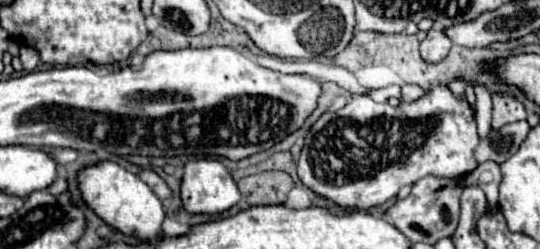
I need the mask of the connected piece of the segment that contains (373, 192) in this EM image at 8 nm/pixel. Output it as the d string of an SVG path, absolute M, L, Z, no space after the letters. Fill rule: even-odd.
M434 85L420 99L392 107L390 103L376 103L370 97L356 95L346 107L334 113L324 113L310 129L298 159L298 177L314 193L332 199L340 207L370 209L392 197L404 185L414 185L418 179L434 175L458 181L478 167L474 149L478 145L474 109L466 97L454 95L448 85Z

